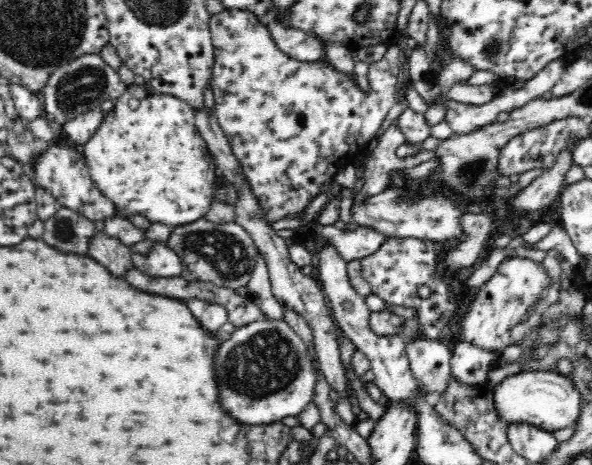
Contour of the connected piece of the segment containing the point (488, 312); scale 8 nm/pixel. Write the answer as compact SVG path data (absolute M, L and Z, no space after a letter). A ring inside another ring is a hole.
M517 256L502 261L492 279L479 287L475 299L463 314L460 327L464 339L461 342L472 343L484 350L504 349L513 342L510 329L534 312L544 301L550 285L552 281L542 262Z

